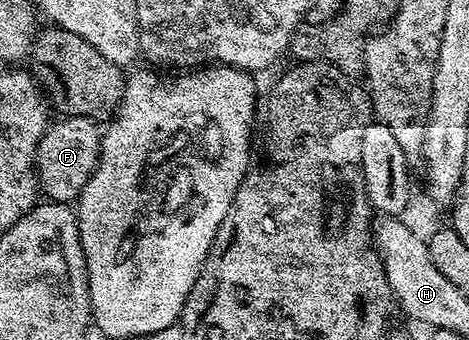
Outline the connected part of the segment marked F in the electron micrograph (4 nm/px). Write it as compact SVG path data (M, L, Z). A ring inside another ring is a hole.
M69 115L61 118L59 121L61 123L53 122L48 130L44 132L40 148L36 150L36 166L43 194L53 203L71 204L73 201L79 200L86 181L96 172L96 166L100 160L102 127L95 119L87 119L77 115Z

